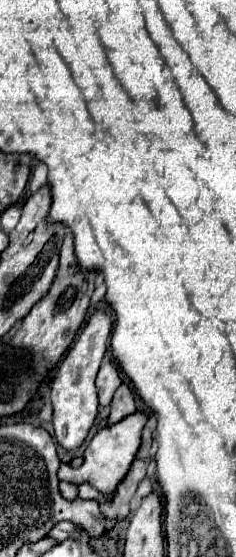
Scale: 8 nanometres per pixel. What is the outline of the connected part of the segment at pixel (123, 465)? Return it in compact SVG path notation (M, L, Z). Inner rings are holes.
M135 411L135 413L127 415L125 419L121 419L119 423L113 423L113 425L107 425L107 427L99 429L95 433L95 437L91 439L91 443L87 445L87 449L85 449L83 465L77 467L77 469L73 469L69 465L61 465L59 479L65 479L65 481L75 483L75 485L89 483L101 495L111 497L117 491L117 485L121 485L121 481L127 477L127 473L131 469L131 463L133 463L133 459L137 455L137 449L141 445L141 431L143 431L147 419L149 417L145 413Z

